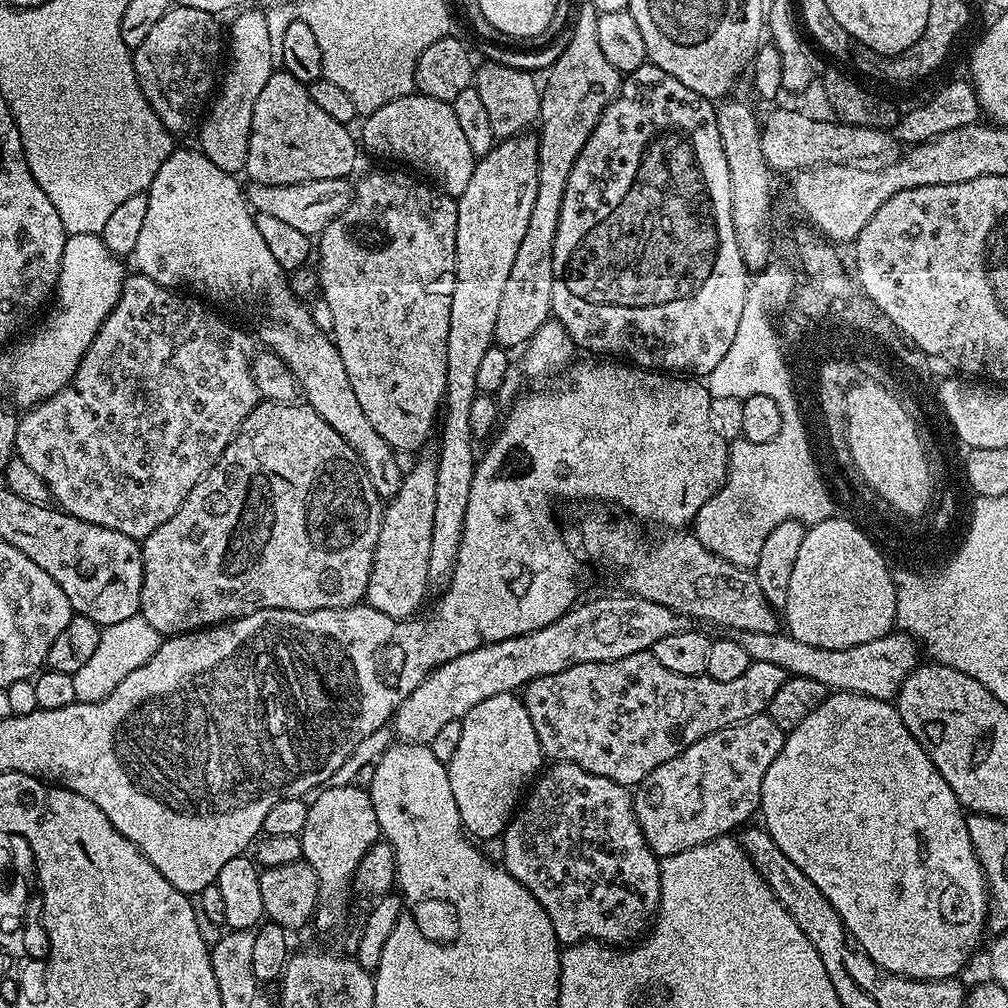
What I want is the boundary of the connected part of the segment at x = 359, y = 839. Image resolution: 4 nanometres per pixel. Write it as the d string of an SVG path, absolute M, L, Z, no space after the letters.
M355 783L342 786L324 786L311 797L306 814L306 826L300 831L302 842L302 859L314 866L314 874L318 874L320 883L320 904L328 912L344 912L348 908L348 891L353 891L352 879L358 870L358 862L381 839L382 833L378 826L378 814L374 814L374 802L368 797L367 791Z

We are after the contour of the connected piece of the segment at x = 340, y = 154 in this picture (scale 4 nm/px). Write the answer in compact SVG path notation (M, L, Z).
M283 70L273 71L270 82L266 82L262 94L258 94L258 102L254 102L246 158L247 179L258 184L297 184L322 178L343 180L351 177L358 140L348 131L345 125L334 122L330 114L325 114L314 103L307 84L298 82Z

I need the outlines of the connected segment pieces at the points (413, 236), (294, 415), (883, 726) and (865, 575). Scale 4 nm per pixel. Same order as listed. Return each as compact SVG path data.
M368 172L360 181L355 181L354 195L350 206L342 214L338 214L338 218L334 218L334 222L330 222L330 226L326 226L323 232L318 236L318 256L320 252L320 292L324 295L324 304L328 307L328 316L332 319L332 328L330 327L330 335L332 342L335 344L338 354L342 358L342 366L346 366L346 374L350 374L350 386L354 390L354 395L358 397L358 403L362 405L362 414L366 414L366 422L370 422L370 426L374 426L374 430L378 430L378 434L382 434L382 438L386 438L386 442L397 453L416 452L428 440L428 435L433 435L432 423L437 423L438 413L441 411L444 403L444 391L446 390L446 338L450 334L450 302L452 301L452 291L454 290L454 282L456 281L456 235L458 234L458 206L456 205L457 197L448 196L441 192L439 188L431 183L425 182L423 179L417 178L415 175L404 172Z
M261 399L260 403L254 406L254 410L250 410L250 414L246 414L242 426L236 431L234 438L226 446L226 450L222 450L218 462L214 462L214 466L200 479L198 486L194 486L194 490L190 490L190 494L186 494L186 498L182 502L182 506L178 506L174 518L166 518L166 522L162 522L162 526L158 526L158 530L154 530L142 541L144 573L142 574L142 598L140 599L139 615L144 616L146 622L150 622L150 626L154 626L154 630L160 632L161 637L167 638L169 636L179 636L182 632L194 632L198 628L210 628L229 620L237 620L240 616L248 616L250 613L257 612L263 608L294 610L295 612L313 612L314 610L330 610L331 608L353 608L353 606L365 599L368 591L372 563L374 562L374 550L378 546L378 530L380 529L380 520L383 516L382 498L374 490L374 482L370 482L370 474L366 474L366 466L362 466L360 455L348 445L346 438L342 438L342 434L338 434L338 430L334 430L334 426L330 426L330 422L326 422L326 418L319 416L313 408L308 407L307 403L304 402L283 404L282 402Z
M833 691L829 694L818 706L818 710L806 714L806 718L802 718L802 722L798 722L798 726L794 726L794 730L785 735L782 750L778 750L778 758L774 758L774 762L770 762L770 770L766 770L766 778L762 778L759 815L761 817L764 816L764 821L762 821L763 827L778 846L778 850L782 850L782 854L786 854L786 858L790 858L790 862L794 862L794 866L798 866L798 870L802 870L802 874L806 874L806 878L810 878L810 882L814 882L814 886L818 886L818 890L822 890L826 902L830 902L830 906L834 906L834 910L839 914L849 937L855 941L860 951L865 952L882 971L893 972L895 976L906 976L909 980L946 980L961 975L959 972L963 970L964 963L967 962L968 955L972 952L972 947L979 942L980 935L985 935L986 932L988 886L984 882L984 872L980 869L980 863L974 854L974 846L970 842L970 834L966 830L965 809L960 807L954 790L950 790L950 782L946 782L946 778L942 778L942 774L936 769L934 762L930 762L926 750L922 750L922 746L910 734L910 730L906 730L895 703L879 700L878 698L870 698L862 694L854 694L853 692Z
M840 514L811 525L805 531L798 559L794 561L782 620L788 623L787 635L809 646L822 646L822 650L846 650L850 646L862 646L862 642L874 642L874 638L887 636L896 628L896 583L887 570L877 541L872 536L868 537L854 521L843 520Z

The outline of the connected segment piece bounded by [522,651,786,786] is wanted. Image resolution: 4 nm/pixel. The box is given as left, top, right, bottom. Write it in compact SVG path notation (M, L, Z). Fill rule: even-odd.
M646 651L626 654L626 658L610 662L571 664L558 674L534 678L524 685L522 699L530 714L530 722L534 722L534 734L538 734L538 742L549 761L577 764L590 774L610 778L625 786L635 786L643 782L650 770L662 766L662 762L670 762L670 758L694 746L698 738L706 738L706 734L714 734L746 718L767 713L774 694L778 694L785 678L782 666L753 660L742 678L714 682L714 678L707 674L674 674L674 670L666 670L666 666L662 666L651 651Z

